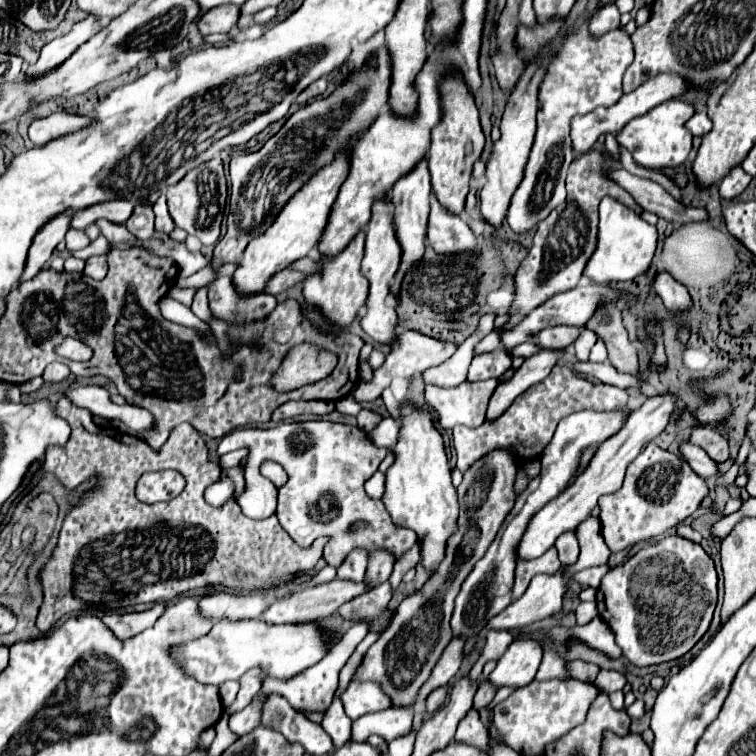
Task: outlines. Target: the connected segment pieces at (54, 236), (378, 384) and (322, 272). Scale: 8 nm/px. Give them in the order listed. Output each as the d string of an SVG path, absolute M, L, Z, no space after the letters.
M72 212L60 214L60 218L52 218L38 232L38 236L34 238L34 242L28 250L28 258L26 258L24 274L20 276L20 282L32 280L38 274L38 270L42 270L46 266L46 262L52 258L52 252L54 252L56 244L64 240L64 234L66 234L68 224L70 224L70 216L72 216Z
M412 330L400 332L400 334L396 336L396 342L392 344L392 348L390 348L390 352L388 352L384 364L382 364L378 370L374 370L372 382L354 388L354 390L352 390L352 396L354 396L358 402L372 402L372 400L376 400L376 398L380 396L380 392L382 392L384 388L390 386L390 382L392 382L396 376L400 376L400 378L412 378L414 374L420 374L420 372L424 372L424 370L428 370L428 368L432 368L432 366L438 366L438 364L446 362L454 352L456 352L456 346L454 346L452 342L442 342L442 340L436 340L436 338L428 338L428 336L424 336L424 334L420 334L420 332L412 332Z
M364 230L352 238L352 242L342 250L342 254L330 256L330 258L320 258L320 268L314 274L308 274L304 280L304 298L308 304L320 306L322 314L338 324L338 326L348 326L356 314L358 308L366 302L368 296L368 280L360 274L360 262L364 256Z

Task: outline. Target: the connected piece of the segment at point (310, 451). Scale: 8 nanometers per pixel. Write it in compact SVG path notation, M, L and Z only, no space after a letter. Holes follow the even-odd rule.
M298 422L298 424L280 424L270 430L260 428L240 428L221 439L217 454L224 454L248 448L248 462L264 462L274 460L286 468L290 480L286 486L278 489L276 516L282 528L290 534L290 538L308 548L316 538L330 538L324 546L324 560L330 566L340 566L350 550L364 548L368 552L376 548L392 550L394 556L400 556L408 548L414 546L418 536L408 528L400 528L388 518L388 510L384 510L382 500L372 500L364 492L364 482L378 470L380 462L386 458L388 448L378 448L370 442L368 434L360 428L336 422ZM304 430L310 446L306 450L296 450L296 442L292 436ZM362 520L364 526L360 530L352 530L352 524Z

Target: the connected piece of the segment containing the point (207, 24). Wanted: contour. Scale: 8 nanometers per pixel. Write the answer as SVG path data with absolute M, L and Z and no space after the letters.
M218 6L202 14L202 20L198 22L200 34L214 34L214 32L230 32L238 26L240 8L238 6Z

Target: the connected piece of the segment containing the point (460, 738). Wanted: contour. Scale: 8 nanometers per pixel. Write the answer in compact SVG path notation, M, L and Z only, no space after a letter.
M470 710L466 714L466 718L460 720L458 732L454 734L454 742L476 746L478 750L484 750L488 754L488 748L486 748L488 746L488 730L486 730L486 726L482 726L480 716L474 710Z

